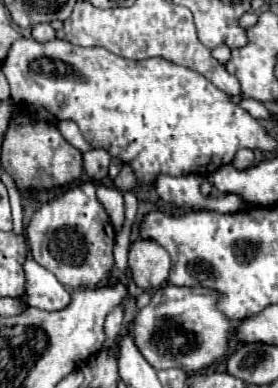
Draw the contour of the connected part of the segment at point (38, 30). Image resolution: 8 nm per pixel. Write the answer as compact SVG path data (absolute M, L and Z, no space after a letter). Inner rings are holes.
M38 24L32 28L32 38L38 42L50 42L56 38L56 32L50 24Z

